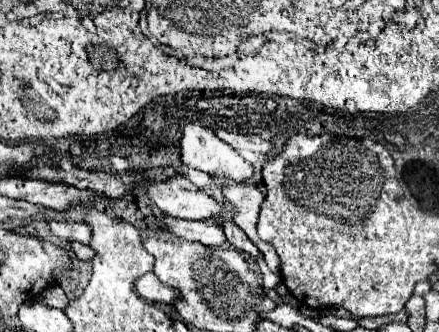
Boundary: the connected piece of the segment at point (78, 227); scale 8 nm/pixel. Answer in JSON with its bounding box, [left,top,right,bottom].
[48,219,92,245]

